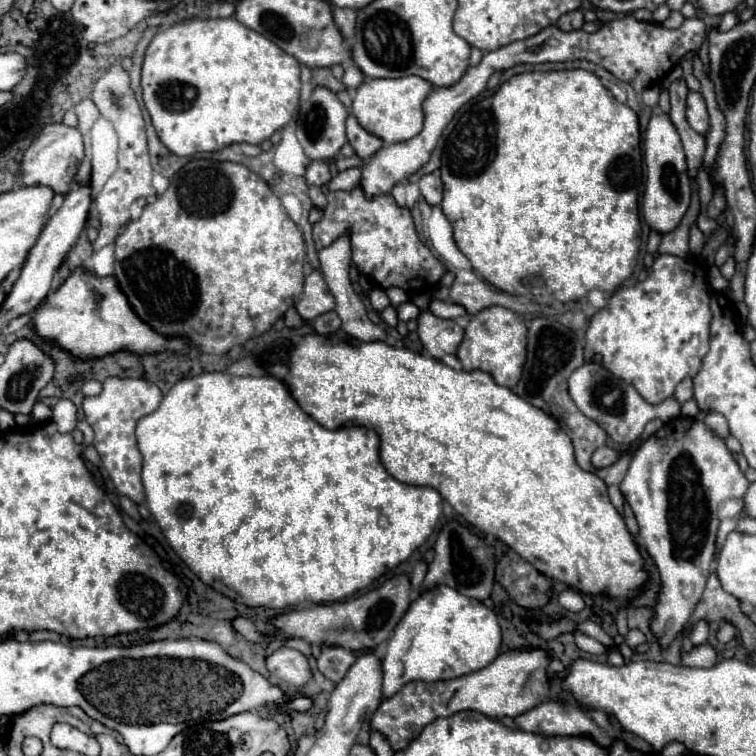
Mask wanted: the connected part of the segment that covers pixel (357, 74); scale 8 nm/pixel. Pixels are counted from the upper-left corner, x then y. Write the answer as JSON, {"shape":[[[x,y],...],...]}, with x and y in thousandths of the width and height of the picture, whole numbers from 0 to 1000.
{"shape":[[[463,87],[463,90],[458,90],[452,108],[455,108],[458,116],[468,116],[471,119],[481,108],[481,98],[479,98],[479,93],[474,93],[474,87]]]}

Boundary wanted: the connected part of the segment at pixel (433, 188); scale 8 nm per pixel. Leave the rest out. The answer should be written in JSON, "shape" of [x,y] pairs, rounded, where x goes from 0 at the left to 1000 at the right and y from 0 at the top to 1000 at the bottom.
{"shape":[[[561,230],[553,243],[556,243],[558,259],[563,262],[563,267],[569,272],[579,272],[585,267],[585,251],[587,251],[587,246],[585,246],[585,238],[582,238],[579,230]]]}

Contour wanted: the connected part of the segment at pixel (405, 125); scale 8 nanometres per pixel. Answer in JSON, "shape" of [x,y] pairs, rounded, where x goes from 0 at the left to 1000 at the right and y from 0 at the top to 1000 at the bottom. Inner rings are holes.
{"shape":[[[532,101],[532,103],[497,103],[484,106],[474,119],[466,138],[466,151],[474,161],[492,177],[503,180],[508,190],[526,190],[548,183],[558,175],[561,167],[561,146],[558,135],[574,119],[569,108],[553,101]]]}

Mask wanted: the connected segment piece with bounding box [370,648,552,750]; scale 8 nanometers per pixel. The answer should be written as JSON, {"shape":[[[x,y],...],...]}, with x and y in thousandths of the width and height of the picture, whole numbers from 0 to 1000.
{"shape":[[[683,857],[659,865],[659,870],[648,876],[643,884],[622,889],[608,897],[579,899],[579,902],[563,902],[563,899],[540,902],[526,918],[521,918],[513,926],[505,926],[505,931],[492,947],[489,963],[505,968],[521,992],[534,992],[563,958],[569,958],[582,947],[598,947],[606,939],[630,939],[646,950],[664,950],[664,947],[680,950],[706,937],[712,929],[725,926],[728,873],[730,870],[725,860]]]}

